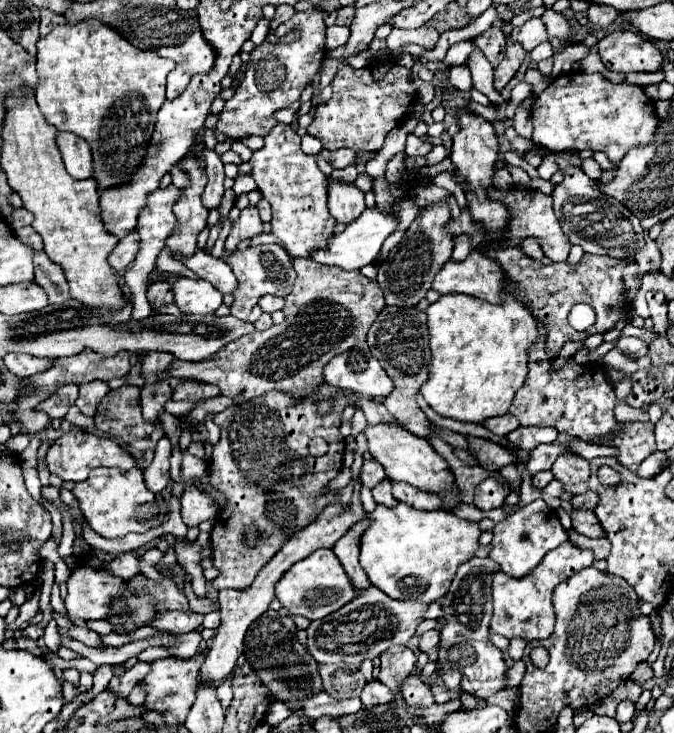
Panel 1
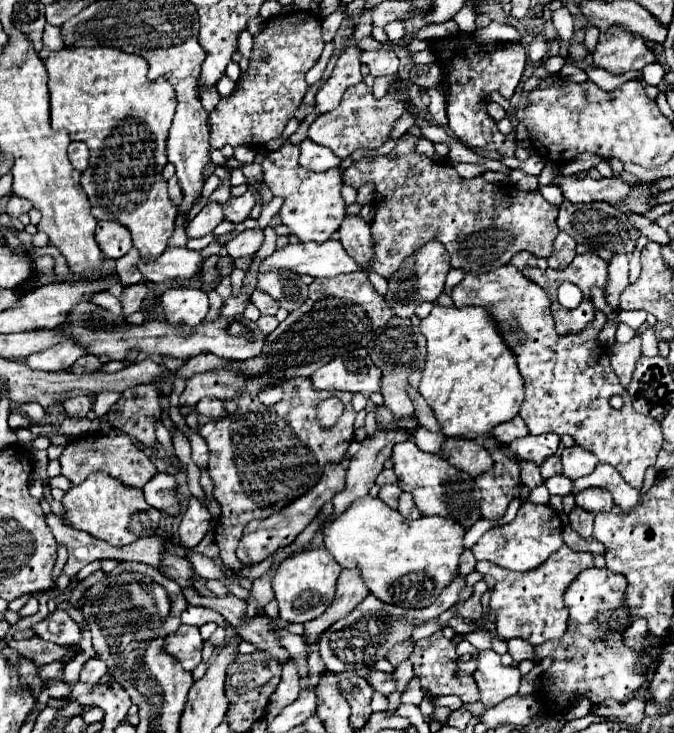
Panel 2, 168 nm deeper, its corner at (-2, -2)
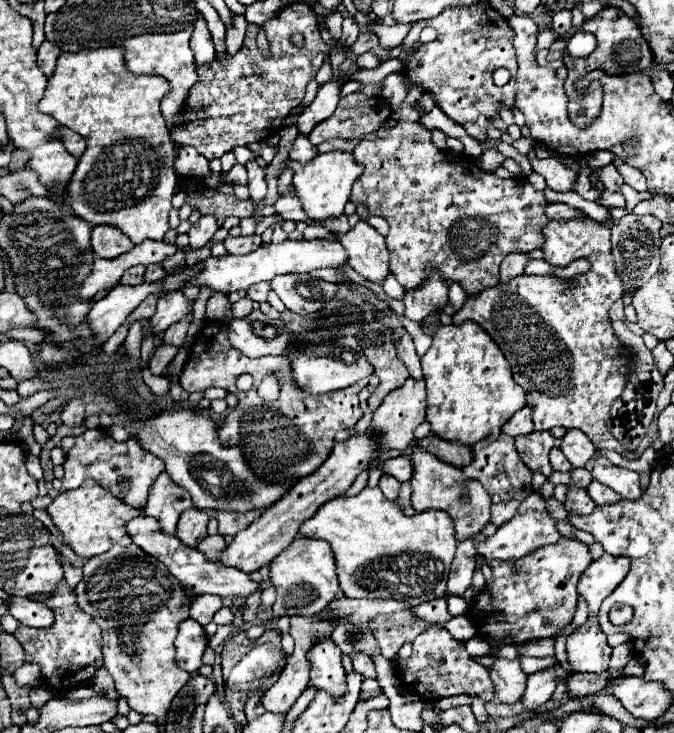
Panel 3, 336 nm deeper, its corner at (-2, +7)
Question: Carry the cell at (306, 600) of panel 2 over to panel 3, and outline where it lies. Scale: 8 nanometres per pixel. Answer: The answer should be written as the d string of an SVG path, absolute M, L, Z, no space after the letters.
M295 537L295 541L277 555L269 565L269 577L277 589L277 601L271 607L271 617L293 617L293 615L315 615L323 611L337 595L339 581L335 577L335 557L331 547L319 539Z

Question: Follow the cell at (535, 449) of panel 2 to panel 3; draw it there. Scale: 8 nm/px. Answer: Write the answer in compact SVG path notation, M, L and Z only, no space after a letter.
M533 431L531 437L517 437L515 445L531 471L543 473L547 479L553 475L553 469L549 463L549 451L555 445L555 437L549 431L547 433Z

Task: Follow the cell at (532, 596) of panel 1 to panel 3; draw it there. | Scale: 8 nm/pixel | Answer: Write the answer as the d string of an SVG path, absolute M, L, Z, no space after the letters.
M565 537L553 545L535 549L535 553L529 553L523 559L489 561L489 567L493 569L493 577L485 587L489 601L483 601L483 593L479 593L475 603L477 611L469 615L479 637L483 637L491 647L523 645L527 641L555 637L573 621L579 601L577 581L591 561L587 545Z

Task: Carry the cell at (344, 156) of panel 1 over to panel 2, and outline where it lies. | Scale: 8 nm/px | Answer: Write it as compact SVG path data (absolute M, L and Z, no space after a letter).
M303 140L301 142L301 156L299 156L299 164L303 168L315 170L315 172L323 172L329 168L337 168L341 166L341 158L337 158L331 150L327 150L325 146L317 146L311 140Z

